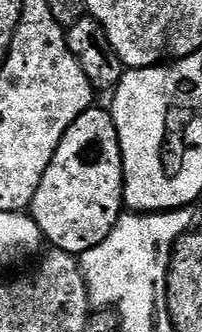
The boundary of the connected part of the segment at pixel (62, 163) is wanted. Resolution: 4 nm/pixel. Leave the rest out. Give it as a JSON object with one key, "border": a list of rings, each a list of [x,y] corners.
{"border":[[[106,108],[86,109],[65,131],[30,203],[29,216],[54,248],[81,255],[111,234],[124,209],[123,152],[115,120]]]}

